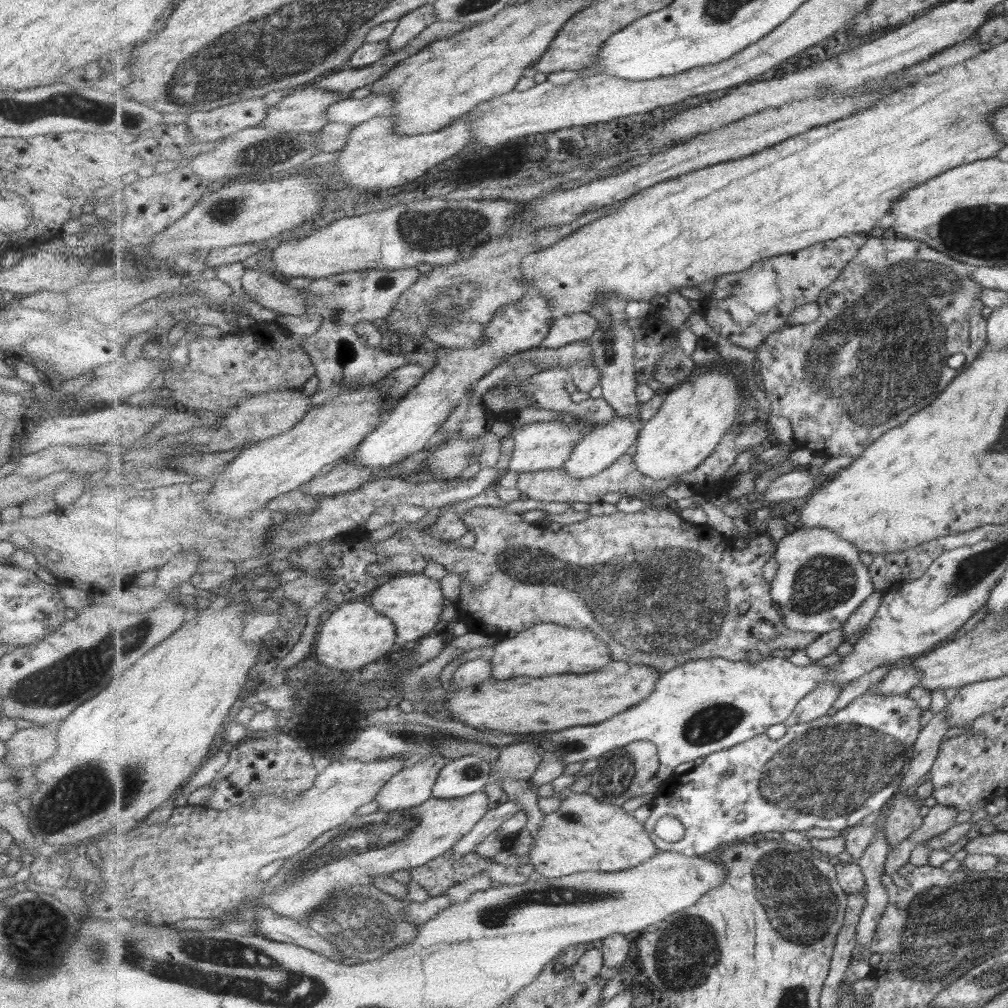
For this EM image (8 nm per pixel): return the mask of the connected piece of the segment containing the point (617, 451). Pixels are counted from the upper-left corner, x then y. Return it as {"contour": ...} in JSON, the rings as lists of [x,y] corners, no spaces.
{"contour":[[[616,416],[611,422],[602,425],[591,426],[584,438],[572,452],[563,469],[569,476],[576,479],[586,479],[605,471],[614,462],[617,462],[625,452],[638,442],[643,422]]]}

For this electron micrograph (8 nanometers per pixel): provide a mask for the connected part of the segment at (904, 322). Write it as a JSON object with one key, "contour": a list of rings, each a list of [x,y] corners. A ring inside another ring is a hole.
{"contour":[[[870,237],[865,244],[860,248],[858,255],[847,263],[845,270],[838,279],[831,283],[829,287],[823,290],[821,300],[818,306],[821,308],[821,316],[816,322],[808,324],[793,325],[792,327],[783,327],[781,330],[772,332],[763,341],[761,346],[758,346],[755,352],[756,370],[762,376],[764,384],[764,392],[771,404],[771,410],[775,415],[786,416],[794,428],[795,440],[799,443],[799,448],[808,448],[815,456],[820,458],[832,456],[851,456],[853,459],[859,458],[867,447],[870,447],[877,439],[881,438],[885,432],[891,428],[901,426],[909,414],[921,410],[923,406],[927,406],[929,402],[923,400],[933,400],[941,394],[943,386],[955,376],[959,374],[963,368],[967,368],[967,364],[978,355],[978,352],[987,344],[986,342],[986,323],[987,320],[981,316],[981,310],[984,307],[979,300],[978,294],[981,292],[982,286],[977,284],[968,276],[967,265],[962,261],[955,260],[946,253],[939,252],[931,248],[928,244],[920,241],[918,238],[907,239],[903,237],[883,238]],[[871,270],[874,272],[873,277],[865,277],[865,272]],[[829,293],[844,294],[847,297],[847,306],[843,310],[833,310],[827,306],[825,296]],[[875,326],[875,334],[867,334],[871,328]],[[949,354],[963,354],[965,357],[965,366],[959,370],[953,370],[945,364],[945,358]]]}

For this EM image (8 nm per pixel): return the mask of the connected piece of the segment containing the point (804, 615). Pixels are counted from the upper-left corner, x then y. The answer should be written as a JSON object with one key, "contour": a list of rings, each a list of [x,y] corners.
{"contour":[[[795,528],[779,542],[776,551],[778,571],[770,582],[773,587],[771,596],[778,602],[782,620],[791,630],[801,632],[818,632],[824,635],[832,630],[844,628],[851,615],[876,591],[870,570],[861,562],[859,550],[851,542],[843,540],[837,532],[830,528]]]}

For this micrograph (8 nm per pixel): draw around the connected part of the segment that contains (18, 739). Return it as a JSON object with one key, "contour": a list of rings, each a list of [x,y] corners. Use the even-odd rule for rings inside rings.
{"contour":[[[35,724],[29,728],[16,729],[12,737],[4,742],[6,753],[1,761],[10,767],[37,766],[51,758],[56,751],[56,731]]]}

